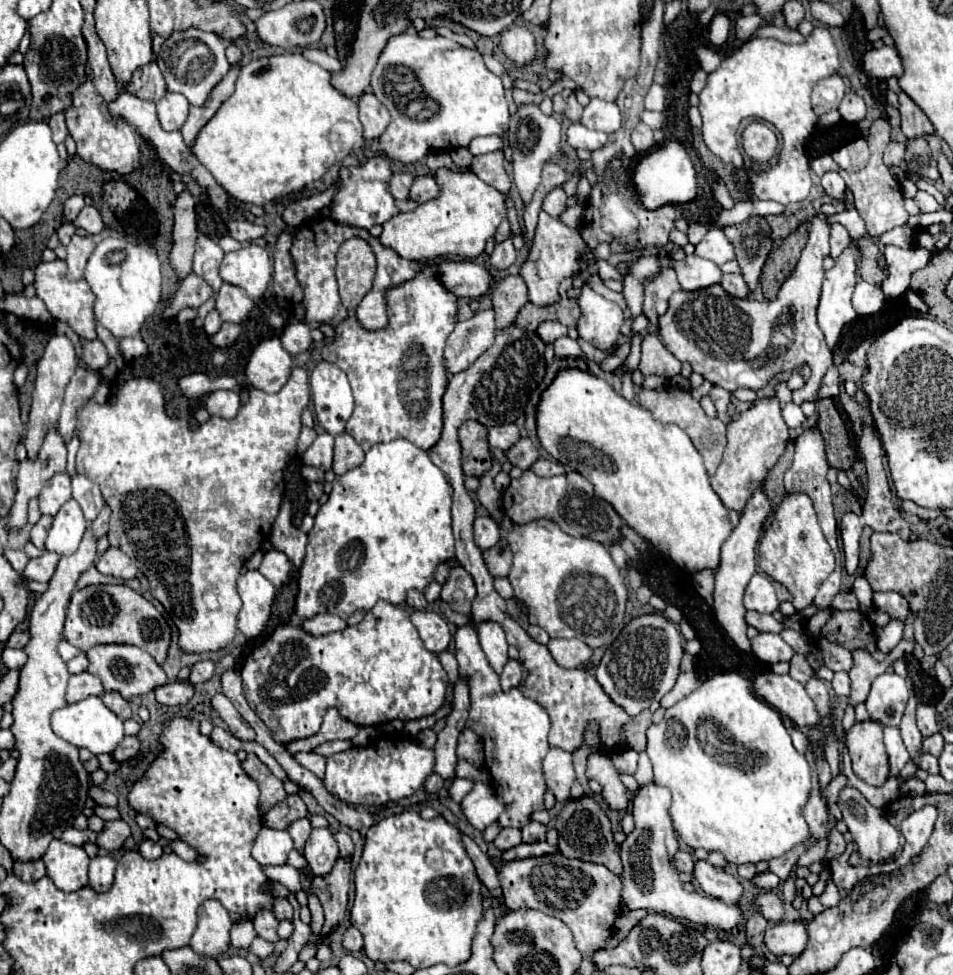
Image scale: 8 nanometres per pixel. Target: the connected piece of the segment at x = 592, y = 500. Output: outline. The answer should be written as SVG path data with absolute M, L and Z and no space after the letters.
M525 470L521 478L511 480L509 488L503 492L503 508L505 514L515 524L527 524L537 518L549 518L561 526L567 534L593 538L601 544L611 544L619 538L619 528L623 524L621 516L613 510L613 506L593 494L593 484L583 478L579 472L569 472L563 476L541 478L531 470Z

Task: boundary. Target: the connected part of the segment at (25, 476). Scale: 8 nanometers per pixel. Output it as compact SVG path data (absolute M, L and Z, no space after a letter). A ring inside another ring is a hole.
M49 428L45 442L39 450L37 460L23 460L17 474L17 492L15 502L7 514L7 530L21 530L27 524L27 504L31 498L37 498L45 482L59 474L67 472L67 444L59 434L59 428Z

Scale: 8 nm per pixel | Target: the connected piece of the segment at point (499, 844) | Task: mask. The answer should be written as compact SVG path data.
M503 828L503 830L497 834L497 838L493 840L493 844L495 844L495 848L501 850L501 852L505 852L505 850L509 850L509 848L515 848L515 846L521 844L521 830L519 830L519 828Z

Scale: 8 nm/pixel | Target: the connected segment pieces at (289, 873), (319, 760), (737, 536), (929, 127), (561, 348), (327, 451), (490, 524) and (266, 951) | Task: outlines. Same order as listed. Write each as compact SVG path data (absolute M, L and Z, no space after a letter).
M283 864L283 866L265 866L263 872L269 880L275 880L275 882L283 884L289 892L299 892L301 890L299 872L293 866L287 866L287 864Z
M299 752L299 754L295 754L295 760L301 766L305 766L307 770L311 770L313 774L317 774L317 778L323 778L325 764L327 764L325 756L317 756L317 754L311 754L311 752Z
M761 488L755 490L751 500L747 502L739 526L731 532L731 536L725 540L721 548L721 562L715 568L715 590L713 590L713 610L717 616L717 622L725 628L727 636L735 642L735 646L741 652L749 652L749 638L747 638L747 622L745 622L745 608L743 608L743 592L749 584L749 578L755 574L755 548L757 540L761 536L761 528L765 518L771 514L771 502L767 500L765 492Z
M899 94L899 112L901 112L901 130L907 138L927 136L933 132L933 124L925 116L925 112L905 94Z
M563 336L563 338L555 340L553 346L555 346L555 354L559 358L569 358L569 356L579 358L579 356L585 356L583 350L581 350L581 346L573 338L569 338L569 336Z
M327 432L319 434L303 454L303 462L321 470L329 470L333 464L333 436Z
M479 516L473 522L473 530L475 530L475 544L481 550L487 550L489 546L495 546L501 538L501 530L499 526L489 518L489 516Z
M259 936L253 940L253 944L249 946L249 952L253 952L255 956L259 958L267 958L271 952L273 952L273 942L267 942L267 940L261 940Z

